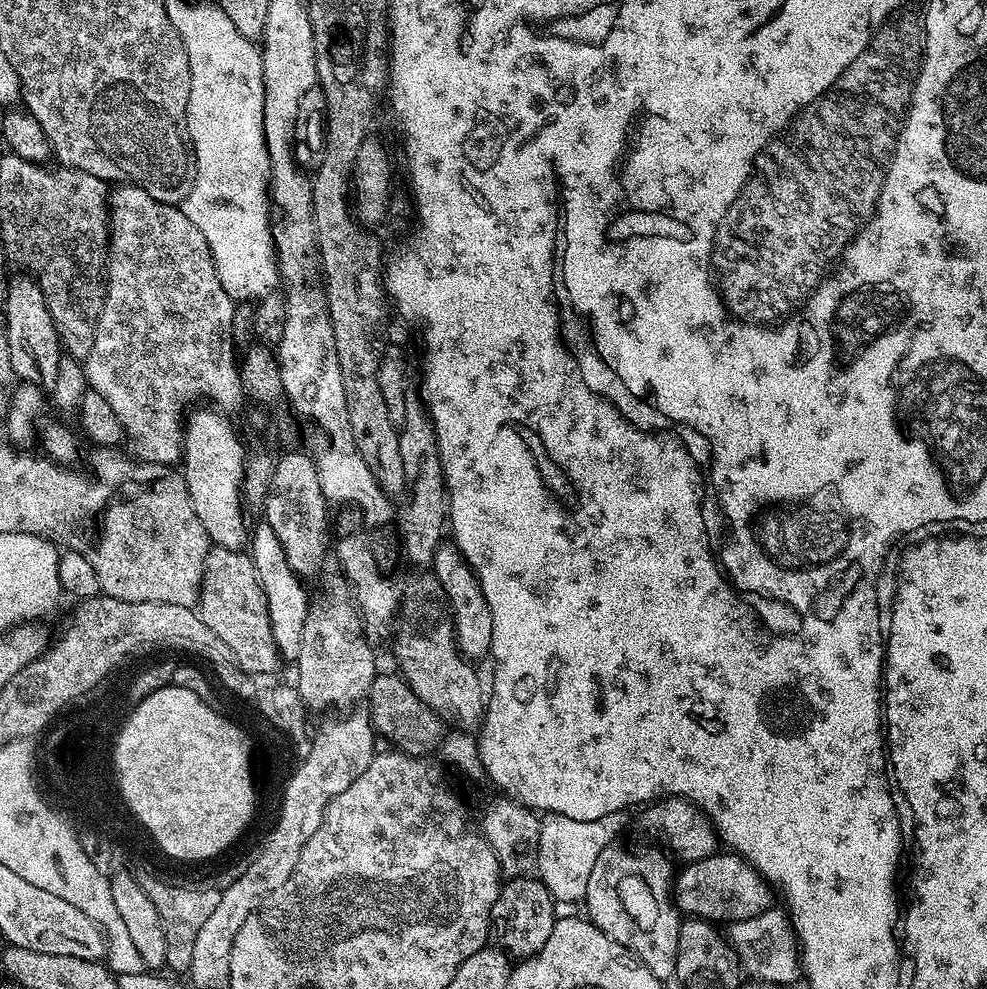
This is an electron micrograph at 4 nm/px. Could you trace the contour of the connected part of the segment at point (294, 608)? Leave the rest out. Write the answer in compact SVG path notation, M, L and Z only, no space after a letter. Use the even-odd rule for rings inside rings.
M260 522L257 528L255 525L251 529L250 555L266 594L266 604L270 610L270 630L274 630L276 645L285 661L294 662L298 658L298 649L302 646L302 626L306 626L310 592L304 589L305 581L297 576L286 560L286 550L282 548L282 542L278 542L278 534L274 534L274 530L270 530L266 522Z

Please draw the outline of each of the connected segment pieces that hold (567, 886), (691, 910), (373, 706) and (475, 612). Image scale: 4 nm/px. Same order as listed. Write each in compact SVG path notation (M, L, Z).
M627 809L591 819L590 822L568 818L566 815L545 813L539 828L539 852L536 855L535 871L546 886L554 901L583 901L591 870L599 854L613 843L628 824L630 812Z
M720 850L717 851L715 856L693 860L685 863L683 867L684 869L681 872L679 869L678 875L674 880L674 899L677 909L685 917L713 922L725 920L725 925L731 926L742 922L746 918L758 918L758 914L770 910L774 906L774 900L772 900L773 885L769 884L760 875L760 871L753 864L749 864L747 860L733 854L731 851Z
M381 671L370 682L370 690L366 697L367 715L370 717L372 727L383 739L387 740L393 749L405 752L408 756L431 757L434 750L439 749L444 740L446 725L445 717L434 711L430 706L410 690L404 677Z
M452 542L441 543L436 549L430 571L438 578L438 582L442 582L442 588L448 595L448 605L452 607L452 624L456 627L456 645L469 660L479 662L483 656L489 655L494 622L490 618L490 606L482 594L476 572L464 561L464 555Z

